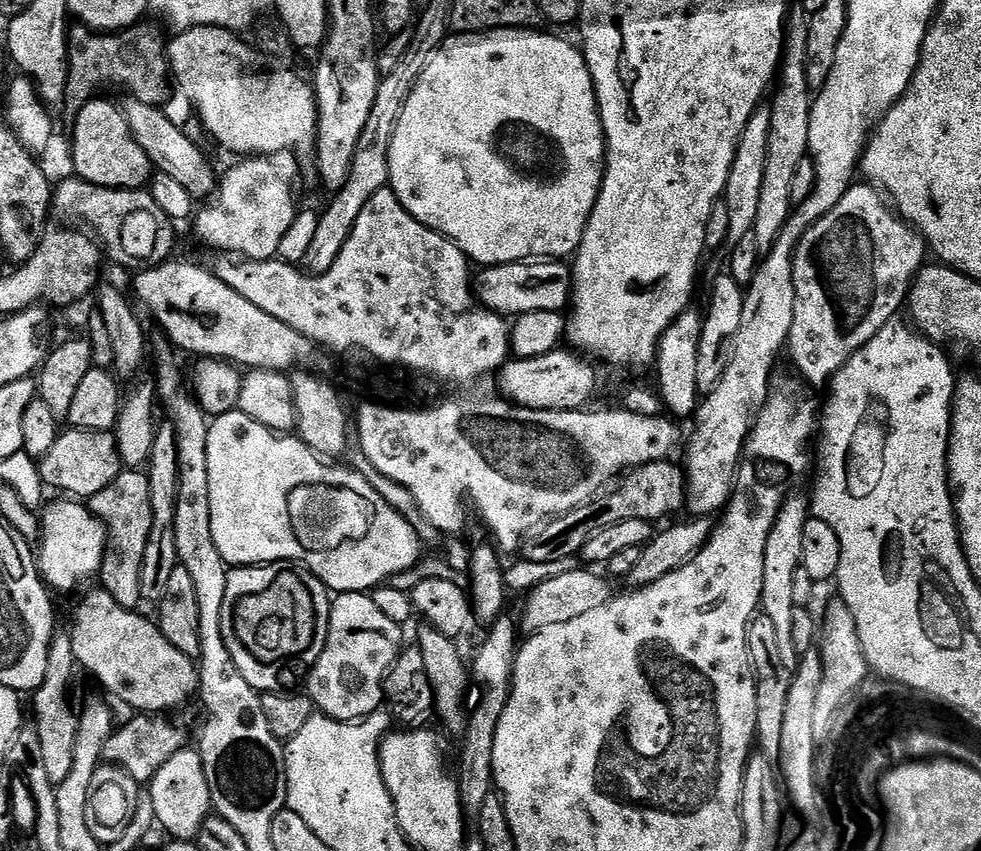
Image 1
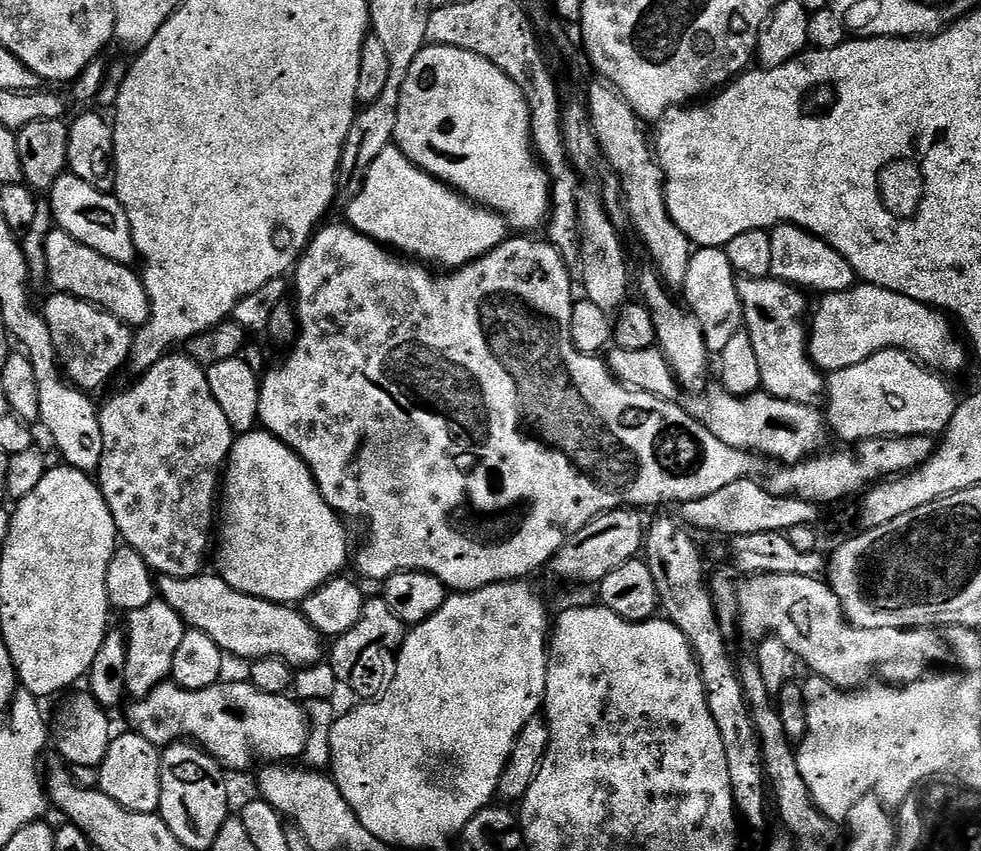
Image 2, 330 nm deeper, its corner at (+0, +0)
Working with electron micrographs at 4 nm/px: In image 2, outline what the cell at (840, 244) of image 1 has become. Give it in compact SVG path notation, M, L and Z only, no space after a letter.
M745 275L739 281L740 301L744 307L744 323L748 337L758 354L760 383L763 391L783 400L816 402L825 395L826 376L808 350L810 339L806 317L810 312L808 300L801 289L787 280Z

